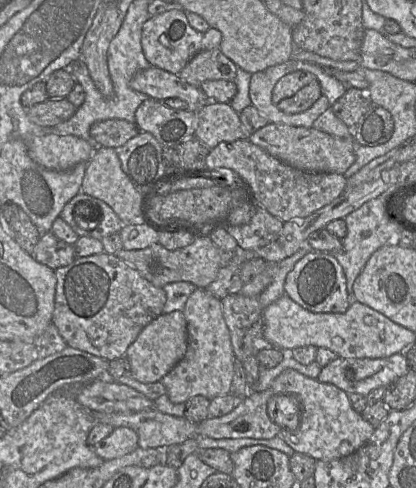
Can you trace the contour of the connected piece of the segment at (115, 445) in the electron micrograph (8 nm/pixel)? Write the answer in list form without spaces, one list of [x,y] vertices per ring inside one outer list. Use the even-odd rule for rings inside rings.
[[[128,427],[114,428],[112,433],[95,445],[95,453],[104,461],[122,457],[138,446],[137,433]]]

